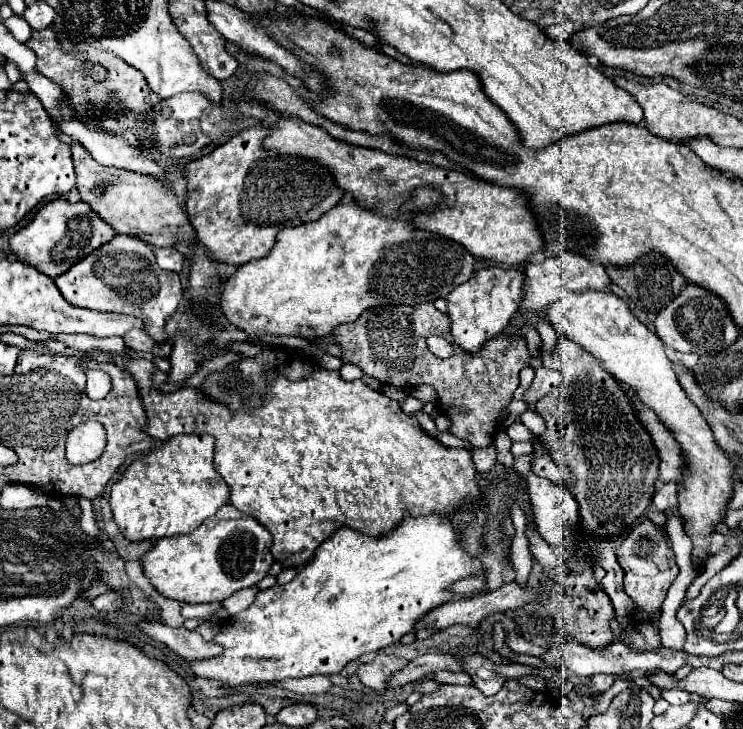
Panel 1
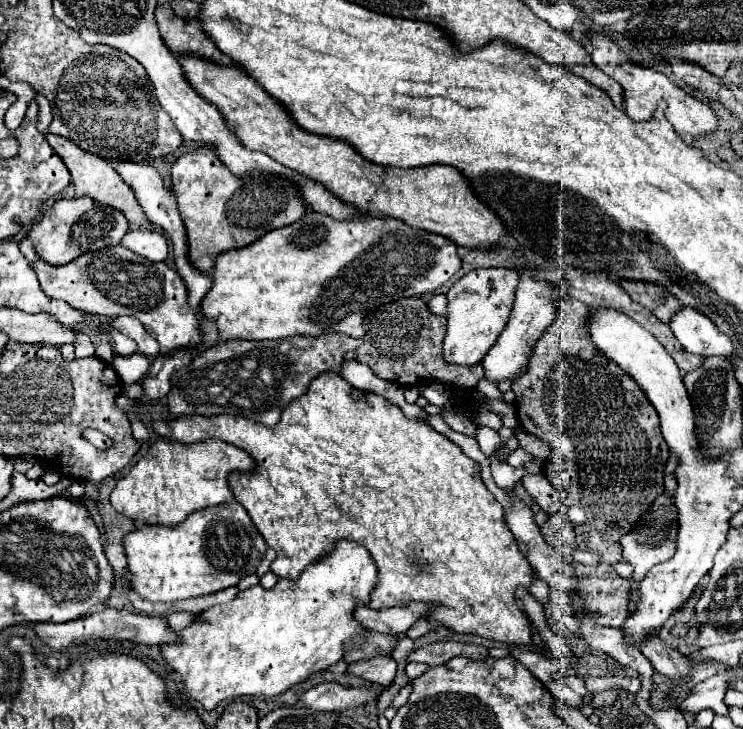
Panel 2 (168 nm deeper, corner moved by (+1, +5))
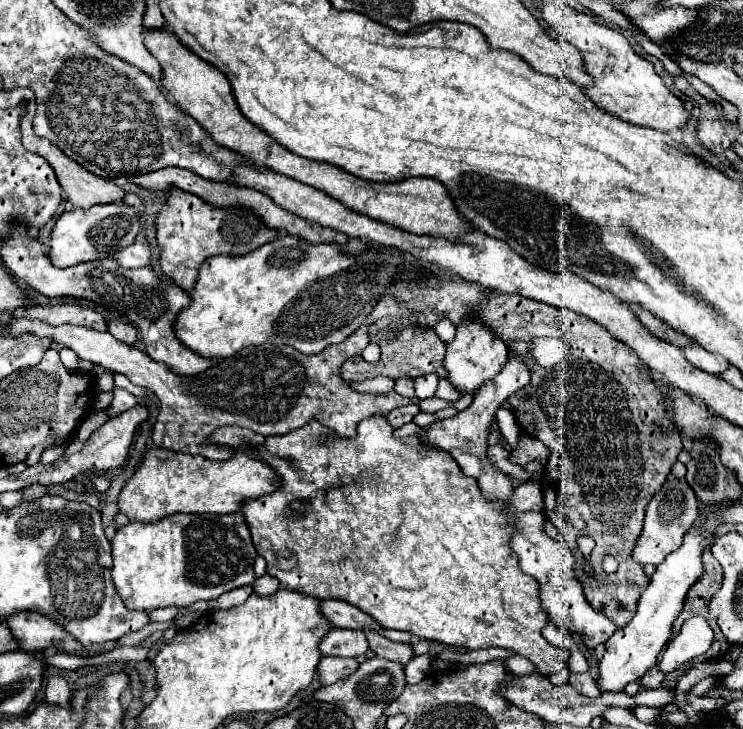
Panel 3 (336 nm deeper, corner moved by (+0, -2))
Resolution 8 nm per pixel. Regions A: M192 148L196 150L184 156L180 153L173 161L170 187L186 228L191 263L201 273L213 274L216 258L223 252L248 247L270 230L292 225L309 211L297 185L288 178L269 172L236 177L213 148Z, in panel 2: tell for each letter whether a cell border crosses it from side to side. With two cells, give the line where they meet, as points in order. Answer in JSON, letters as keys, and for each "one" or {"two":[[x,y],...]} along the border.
{"A":"one"}

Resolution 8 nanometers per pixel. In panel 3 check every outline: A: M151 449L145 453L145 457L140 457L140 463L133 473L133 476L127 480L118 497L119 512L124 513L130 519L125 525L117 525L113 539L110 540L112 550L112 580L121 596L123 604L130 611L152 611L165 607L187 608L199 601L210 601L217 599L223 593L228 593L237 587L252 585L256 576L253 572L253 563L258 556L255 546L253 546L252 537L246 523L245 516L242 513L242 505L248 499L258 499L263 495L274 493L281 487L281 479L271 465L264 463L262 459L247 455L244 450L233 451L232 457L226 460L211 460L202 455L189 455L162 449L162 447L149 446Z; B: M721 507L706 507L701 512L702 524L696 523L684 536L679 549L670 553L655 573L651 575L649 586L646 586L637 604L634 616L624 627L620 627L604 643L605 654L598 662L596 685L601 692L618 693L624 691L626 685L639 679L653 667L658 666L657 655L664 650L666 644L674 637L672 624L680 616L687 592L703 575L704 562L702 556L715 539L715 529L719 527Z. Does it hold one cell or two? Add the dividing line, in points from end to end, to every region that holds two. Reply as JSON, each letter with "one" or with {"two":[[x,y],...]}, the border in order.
{"A":{"two":[[241,512],[227,514],[177,512],[152,522],[130,522]]},"B":"one"}

